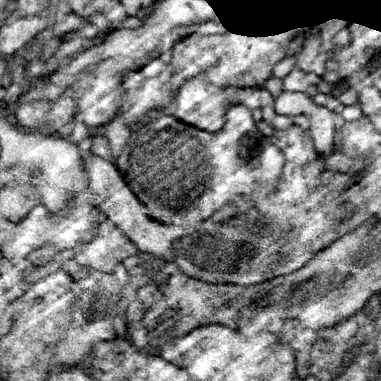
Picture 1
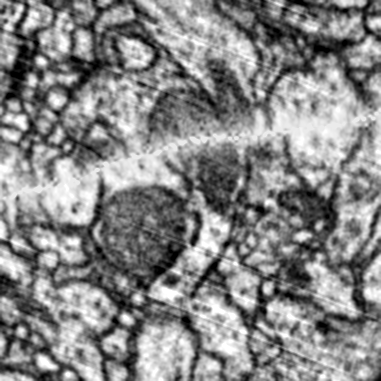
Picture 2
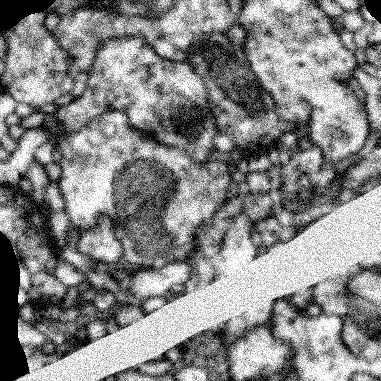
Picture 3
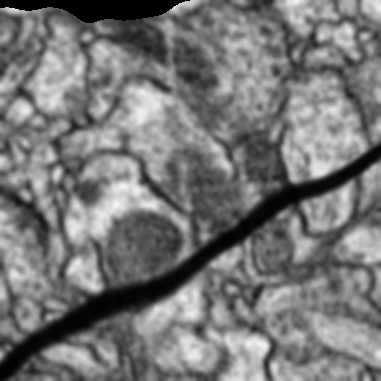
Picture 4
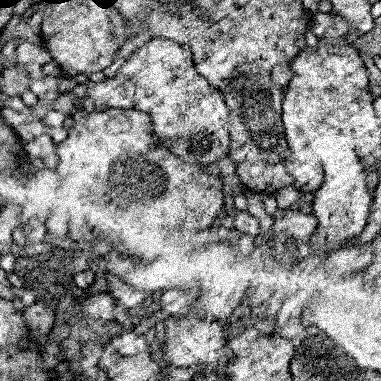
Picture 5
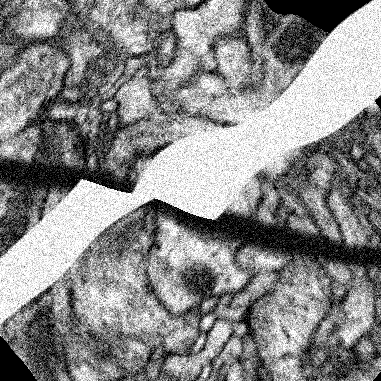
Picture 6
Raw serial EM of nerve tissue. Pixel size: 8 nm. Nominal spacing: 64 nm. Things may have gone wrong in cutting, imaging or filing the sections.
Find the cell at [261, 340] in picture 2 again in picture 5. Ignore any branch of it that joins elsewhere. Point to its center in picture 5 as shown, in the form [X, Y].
[259, 304]

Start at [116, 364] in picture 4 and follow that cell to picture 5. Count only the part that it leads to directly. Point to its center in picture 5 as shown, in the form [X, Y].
[129, 344]

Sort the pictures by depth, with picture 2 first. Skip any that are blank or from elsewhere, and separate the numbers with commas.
2, 1, 6, 4, 3, 5

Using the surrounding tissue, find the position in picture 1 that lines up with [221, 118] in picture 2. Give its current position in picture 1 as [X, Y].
[264, 283]

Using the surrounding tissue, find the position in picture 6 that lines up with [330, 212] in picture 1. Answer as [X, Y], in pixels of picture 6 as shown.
[104, 333]

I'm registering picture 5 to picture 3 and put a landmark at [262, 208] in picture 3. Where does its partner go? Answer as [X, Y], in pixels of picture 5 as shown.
[242, 251]

